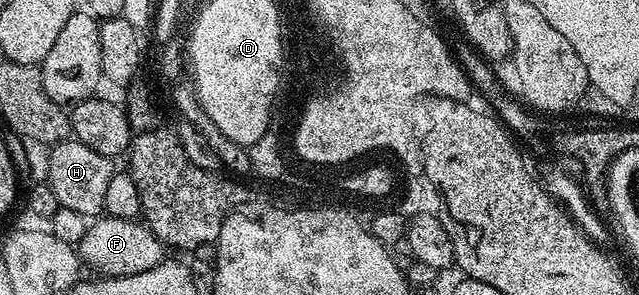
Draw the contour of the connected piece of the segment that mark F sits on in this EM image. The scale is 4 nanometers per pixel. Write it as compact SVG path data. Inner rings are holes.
M103 215L98 219L92 220L88 225L91 226L88 227L87 234L80 239L79 243L77 242L78 254L84 266L89 267L89 265L92 265L97 272L104 273L107 276L104 278L132 277L141 271L149 271L153 267L157 267L165 259L163 242L153 235L153 231L147 228L142 220L130 221L129 219L117 219L116 217Z

